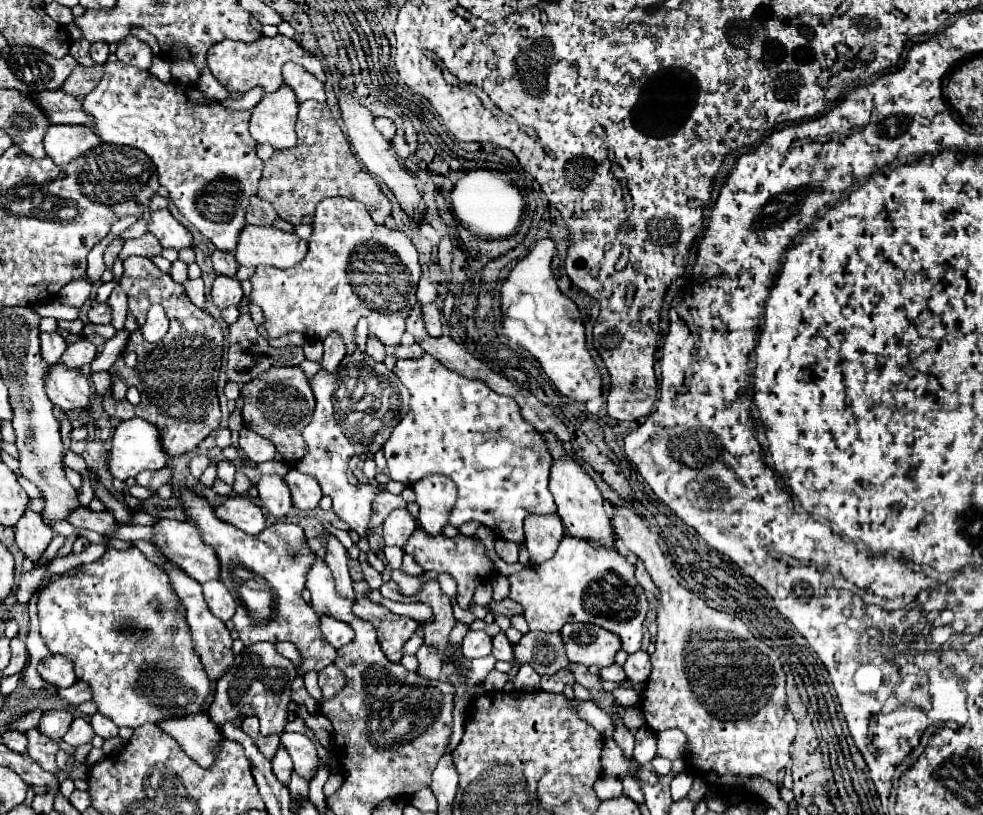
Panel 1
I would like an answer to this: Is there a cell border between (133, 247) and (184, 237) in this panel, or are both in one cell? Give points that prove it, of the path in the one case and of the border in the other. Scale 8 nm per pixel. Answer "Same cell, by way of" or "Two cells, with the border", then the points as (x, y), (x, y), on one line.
Two cells, with the border (149, 232), (158, 238), (158, 241), (160, 242), (160, 245), (162, 245), (163, 248)

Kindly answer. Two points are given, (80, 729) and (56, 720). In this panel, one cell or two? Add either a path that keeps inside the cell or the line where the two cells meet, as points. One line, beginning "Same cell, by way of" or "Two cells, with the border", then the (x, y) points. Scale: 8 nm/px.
Two cells, with the border (62, 740), (62, 737), (64, 737), (64, 735), (68, 732), (68, 729), (70, 728), (72, 721), (75, 719), (75, 716)

